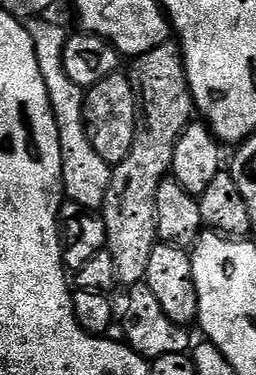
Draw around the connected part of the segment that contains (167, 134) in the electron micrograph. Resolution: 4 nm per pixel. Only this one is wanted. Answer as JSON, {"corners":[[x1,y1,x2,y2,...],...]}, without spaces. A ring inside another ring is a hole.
{"corners":[[169,41,158,45,158,49,150,49,150,53,142,53,131,60,130,78,136,94,136,132,134,145,130,145,130,157,126,161,112,167,109,188,106,189,102,214,106,225,108,242,106,250,114,257,114,269,117,280,125,288,144,282,146,269,150,269,150,253,154,253,158,242,156,234,156,198,158,185,169,178,174,161,174,149,180,140,180,134,187,129,194,119,194,104,188,88,188,78,184,72,184,57,180,54,180,44]]}

